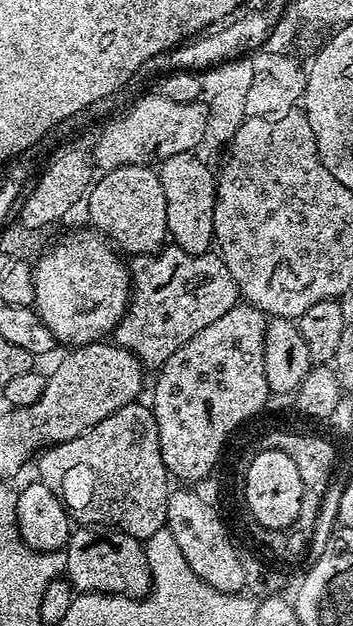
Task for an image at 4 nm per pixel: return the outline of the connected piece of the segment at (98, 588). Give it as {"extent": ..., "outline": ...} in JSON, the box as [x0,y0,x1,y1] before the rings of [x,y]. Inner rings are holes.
{"extent":[64,526,152,598],"outline":[[[78,526],[71,531],[70,541],[64,549],[64,572],[71,585],[79,593],[101,592],[111,596],[133,596],[141,598],[152,587],[150,566],[146,563],[143,541],[132,538],[115,528],[105,526]]]}

